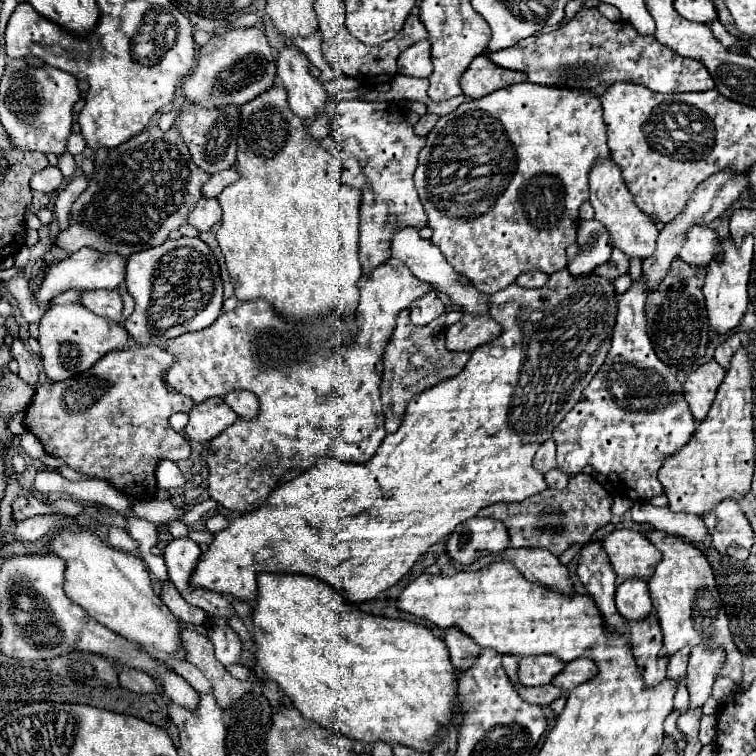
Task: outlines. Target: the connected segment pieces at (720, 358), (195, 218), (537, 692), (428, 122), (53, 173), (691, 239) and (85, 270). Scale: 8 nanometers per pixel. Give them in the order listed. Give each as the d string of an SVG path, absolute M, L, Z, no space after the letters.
M733 333L729 339L725 339L721 345L717 345L717 349L715 349L715 361L721 367L729 369L729 361L731 361L733 353L739 349L739 345L741 345L741 339L739 339L737 333Z
M199 199L195 209L189 213L187 219L193 227L197 227L201 233L209 231L215 223L221 221L221 209L219 209L219 201L217 199Z
M513 683L517 695L521 695L525 701L535 703L535 705L549 705L553 699L557 699L559 695L563 695L561 689L549 685L541 685L541 687L525 687L521 683Z
M425 113L419 121L417 121L417 125L413 127L415 131L417 131L417 135L421 135L421 137L425 137L431 129L433 129L433 125L439 121L439 115L433 115L433 113Z
M45 167L41 171L37 171L33 177L31 177L31 189L35 191L43 191L43 193L51 193L55 191L63 181L63 173L57 169L57 167Z
M695 225L687 231L679 257L689 265L709 265L709 261L719 253L715 247L715 239L717 233L713 229Z
M79 249L77 253L69 255L67 259L51 265L45 271L43 281L37 285L37 289L33 291L33 299L39 307L47 307L53 297L69 291L69 289L115 289L121 281L125 279L125 259L119 255L107 255L107 253L97 253L93 249Z

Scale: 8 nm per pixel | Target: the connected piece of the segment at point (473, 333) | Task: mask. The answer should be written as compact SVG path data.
M463 315L461 321L447 327L447 347L451 351L473 351L501 335L501 325L489 315Z

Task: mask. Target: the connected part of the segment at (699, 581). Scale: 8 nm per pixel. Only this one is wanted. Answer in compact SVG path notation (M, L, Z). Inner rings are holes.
M645 531L645 537L651 539L653 545L663 553L661 563L657 563L655 573L651 575L649 593L653 599L655 613L659 617L661 629L663 629L663 649L661 655L673 655L685 645L697 645L709 641L711 645L721 645L727 651L727 667L721 671L721 675L741 681L743 679L743 659L737 647L733 645L729 621L723 609L723 603L717 593L715 585L715 573L711 569L711 563L703 555L701 549L693 547L693 543L685 541L683 537L669 535L665 531ZM703 589L703 599L697 599L697 591Z

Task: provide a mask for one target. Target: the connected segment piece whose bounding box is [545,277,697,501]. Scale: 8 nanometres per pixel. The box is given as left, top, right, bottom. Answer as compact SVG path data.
M639 277L619 297L619 313L617 313L609 355L603 367L597 371L595 379L583 391L579 403L553 431L553 441L557 443L557 467L545 473L547 487L565 489L569 485L569 477L581 473L585 465L591 465L595 471L603 473L613 483L617 493L623 497L629 497L633 501L649 501L655 495L663 495L661 483L657 479L661 459L681 449L691 439L697 423L687 407L685 397L681 395L683 385L677 381L675 373L657 359L653 351L651 339L647 335L647 319L645 319L647 295L649 291L645 287L645 277Z

